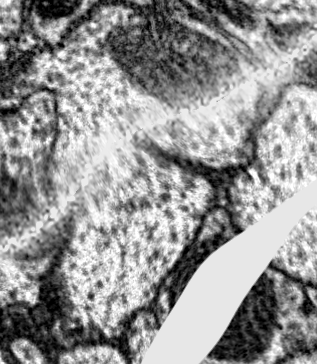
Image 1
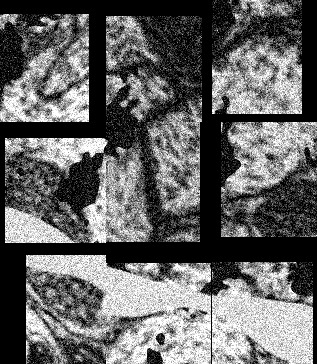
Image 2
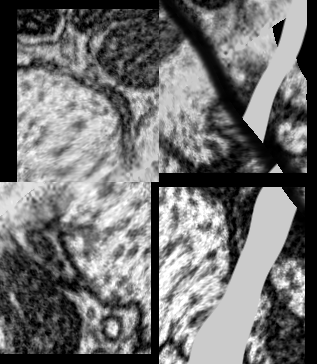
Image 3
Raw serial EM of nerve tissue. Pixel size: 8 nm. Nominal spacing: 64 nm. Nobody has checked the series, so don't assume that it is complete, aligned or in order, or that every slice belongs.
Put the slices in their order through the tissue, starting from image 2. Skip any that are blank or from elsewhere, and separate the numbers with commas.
2, 1, 3

